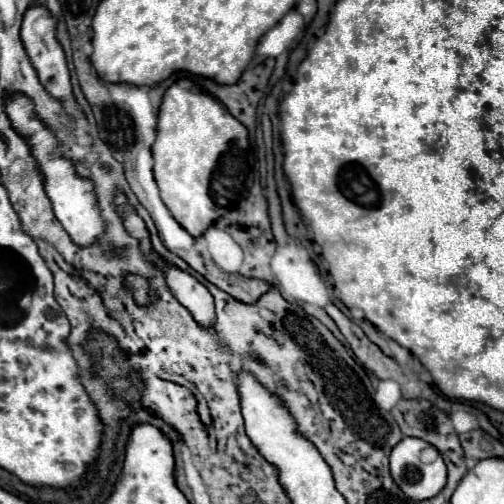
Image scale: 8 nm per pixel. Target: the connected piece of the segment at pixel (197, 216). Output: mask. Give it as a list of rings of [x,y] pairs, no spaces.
[[[188,77],[174,81],[164,93],[152,157],[160,197],[192,237],[202,235],[218,217],[234,209],[248,195],[254,181],[248,129],[230,115],[224,103],[202,91]]]

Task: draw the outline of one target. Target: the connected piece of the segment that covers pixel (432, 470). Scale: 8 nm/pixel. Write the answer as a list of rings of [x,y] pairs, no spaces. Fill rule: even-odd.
[[[404,437],[390,455],[390,467],[392,467],[392,479],[396,481],[396,485],[410,497],[416,501],[424,501],[424,499],[432,499],[436,497],[442,487],[446,485],[446,465],[442,455],[438,453],[438,449],[418,437]]]

